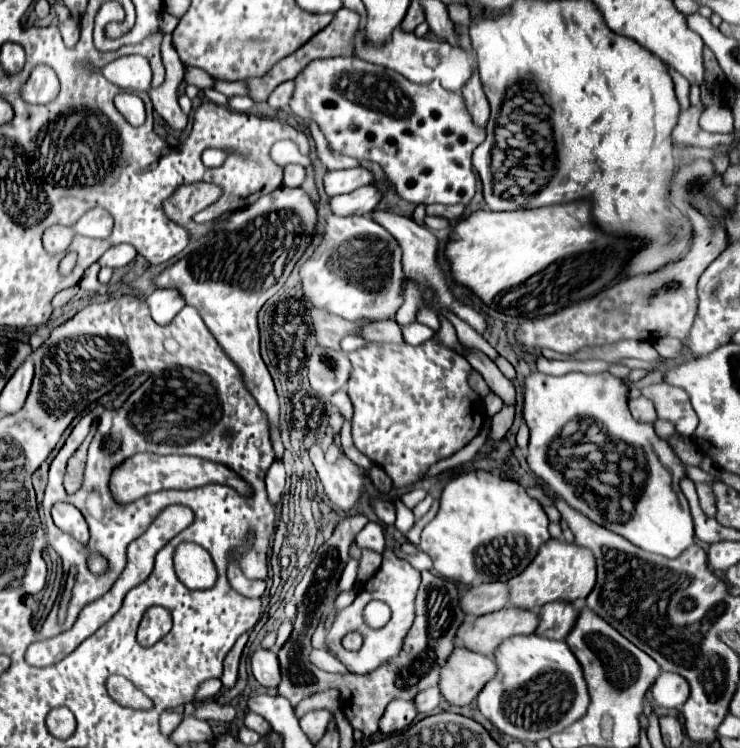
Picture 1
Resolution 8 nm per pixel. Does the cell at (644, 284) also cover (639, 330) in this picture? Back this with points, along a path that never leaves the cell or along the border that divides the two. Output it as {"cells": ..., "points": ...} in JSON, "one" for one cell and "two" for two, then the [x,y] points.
{"cells":"one","points":[[641,307]]}

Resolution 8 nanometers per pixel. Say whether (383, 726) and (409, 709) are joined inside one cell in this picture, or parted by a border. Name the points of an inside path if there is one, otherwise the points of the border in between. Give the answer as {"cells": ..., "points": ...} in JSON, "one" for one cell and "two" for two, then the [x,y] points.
{"cells":"one","points":[[393,713]]}

